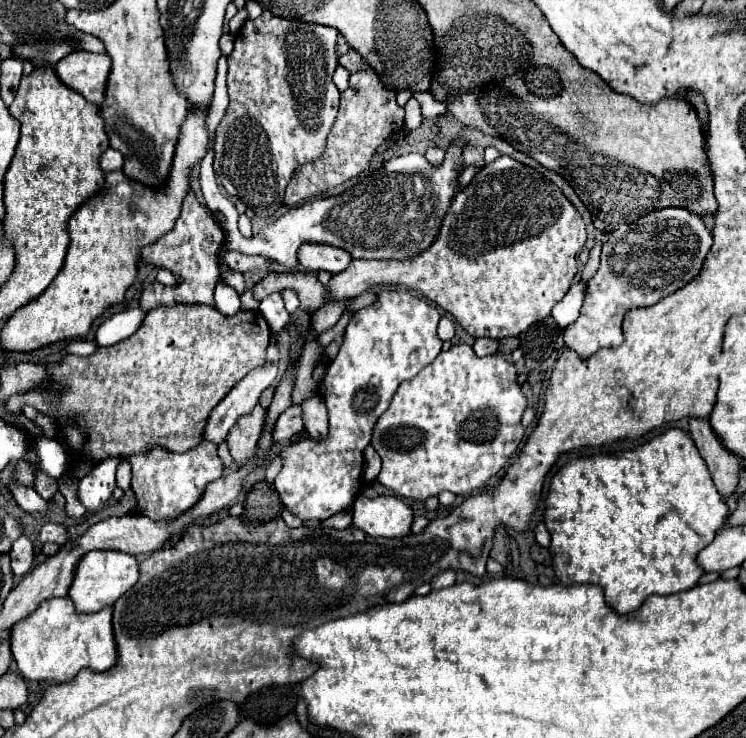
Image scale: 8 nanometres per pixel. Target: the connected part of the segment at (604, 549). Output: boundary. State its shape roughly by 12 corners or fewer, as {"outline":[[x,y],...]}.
{"outline":[[692,437],[582,457],[544,523],[618,615],[696,587],[728,505]]}

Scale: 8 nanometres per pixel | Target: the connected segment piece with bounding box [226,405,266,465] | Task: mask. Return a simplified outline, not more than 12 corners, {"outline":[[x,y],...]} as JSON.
{"outline":[[256,405],[230,429],[234,461],[244,465],[260,437],[266,409]]}

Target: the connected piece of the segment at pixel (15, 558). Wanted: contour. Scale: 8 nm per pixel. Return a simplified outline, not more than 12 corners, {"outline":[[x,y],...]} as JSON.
{"outline":[[22,535],[12,545],[14,575],[26,575],[34,563],[34,543]]}

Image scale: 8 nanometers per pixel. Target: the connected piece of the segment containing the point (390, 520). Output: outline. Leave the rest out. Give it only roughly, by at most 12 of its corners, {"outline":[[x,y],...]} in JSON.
{"outline":[[396,495],[356,497],[354,525],[404,537],[412,509]]}

